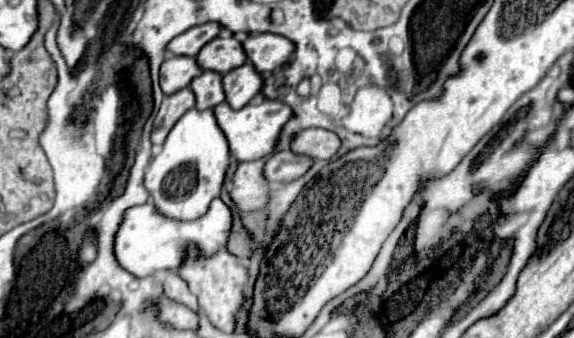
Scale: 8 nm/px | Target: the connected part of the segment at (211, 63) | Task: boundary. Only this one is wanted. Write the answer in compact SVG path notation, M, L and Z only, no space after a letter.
M216 37L202 51L198 53L198 63L202 69L218 71L218 73L228 73L240 65L246 63L246 53L242 49L242 43L236 41L234 37Z

